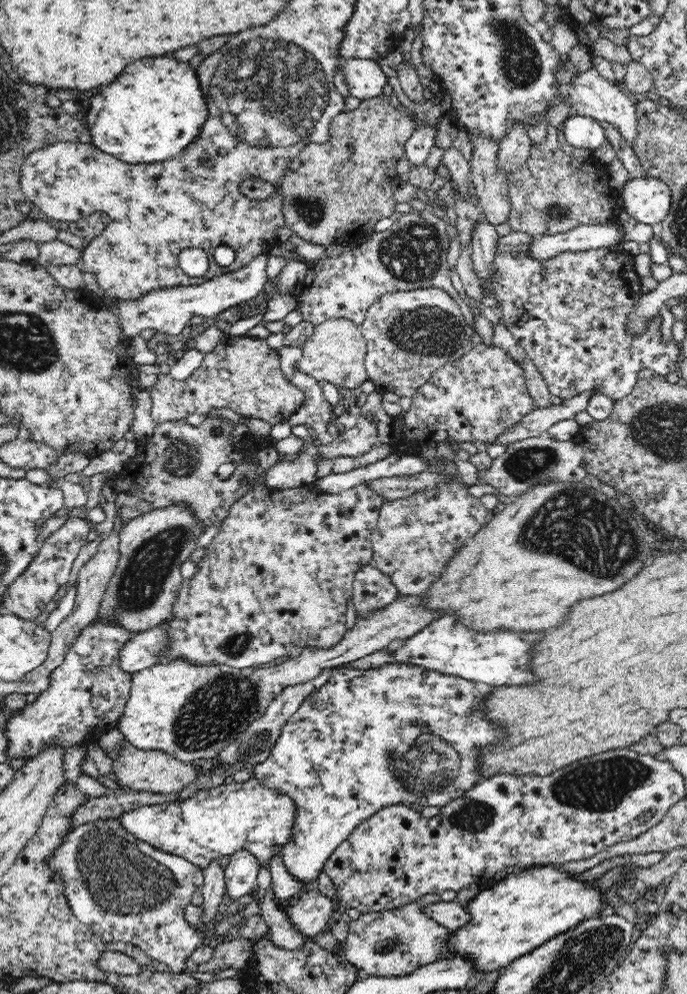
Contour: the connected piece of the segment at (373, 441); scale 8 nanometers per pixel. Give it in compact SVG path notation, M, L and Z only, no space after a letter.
M360 412L357 419L358 422L354 428L339 433L327 448L318 447L317 454L320 454L320 458L316 456L317 466L322 463L322 457L331 461L337 456L362 456L362 454L374 450L377 444L377 420L375 420L375 416L365 416L364 413Z

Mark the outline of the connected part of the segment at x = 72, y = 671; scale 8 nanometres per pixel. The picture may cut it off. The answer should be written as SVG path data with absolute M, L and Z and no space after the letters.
M106 621L94 622L84 628L66 654L64 662L50 674L50 686L42 694L38 694L33 703L27 704L16 713L7 715L6 727L3 732L8 745L6 757L10 760L18 758L28 760L30 757L40 754L42 750L46 750L48 743L75 751L79 746L88 746L90 742L94 743L92 741L94 736L99 738L103 732L116 727L132 688L132 675L120 671L117 659L124 644L128 644L128 640L134 634L138 634L138 632L130 632L120 627L118 623L106 623Z

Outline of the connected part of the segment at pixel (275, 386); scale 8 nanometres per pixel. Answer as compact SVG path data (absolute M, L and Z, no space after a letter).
M226 334L218 343L218 346L204 355L202 364L184 380L176 380L165 369L159 374L158 380L149 390L152 399L151 416L156 425L167 421L186 420L189 414L203 414L209 416L212 408L230 408L236 414L244 418L254 418L270 423L272 427L284 421L289 421L304 404L304 393L286 379L281 371L280 360L277 351L268 346L266 339L250 336L236 337Z

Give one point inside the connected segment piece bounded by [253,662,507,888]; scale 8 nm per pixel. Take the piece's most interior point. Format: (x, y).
(368, 739)

